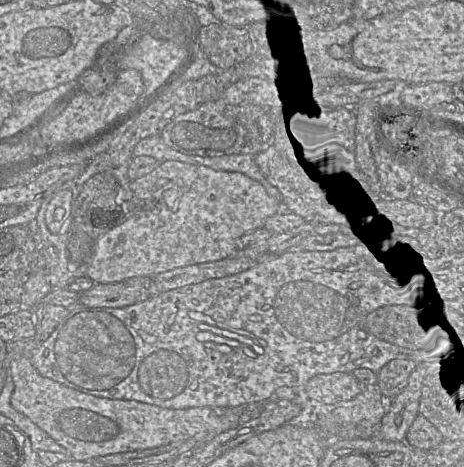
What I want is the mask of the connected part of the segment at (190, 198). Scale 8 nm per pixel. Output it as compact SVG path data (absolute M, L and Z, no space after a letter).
M174 160L160 163L158 167L149 174L130 181L129 186L133 192L133 213L130 213L119 225L114 226L109 231L102 234L95 245L94 255L86 276L97 284L121 282L136 276L156 276L175 268L212 262L230 257L240 248L239 241L243 236L263 227L267 218L277 214L283 209L282 201L271 197L259 182L249 178L243 173L218 171L206 166L187 164Z

